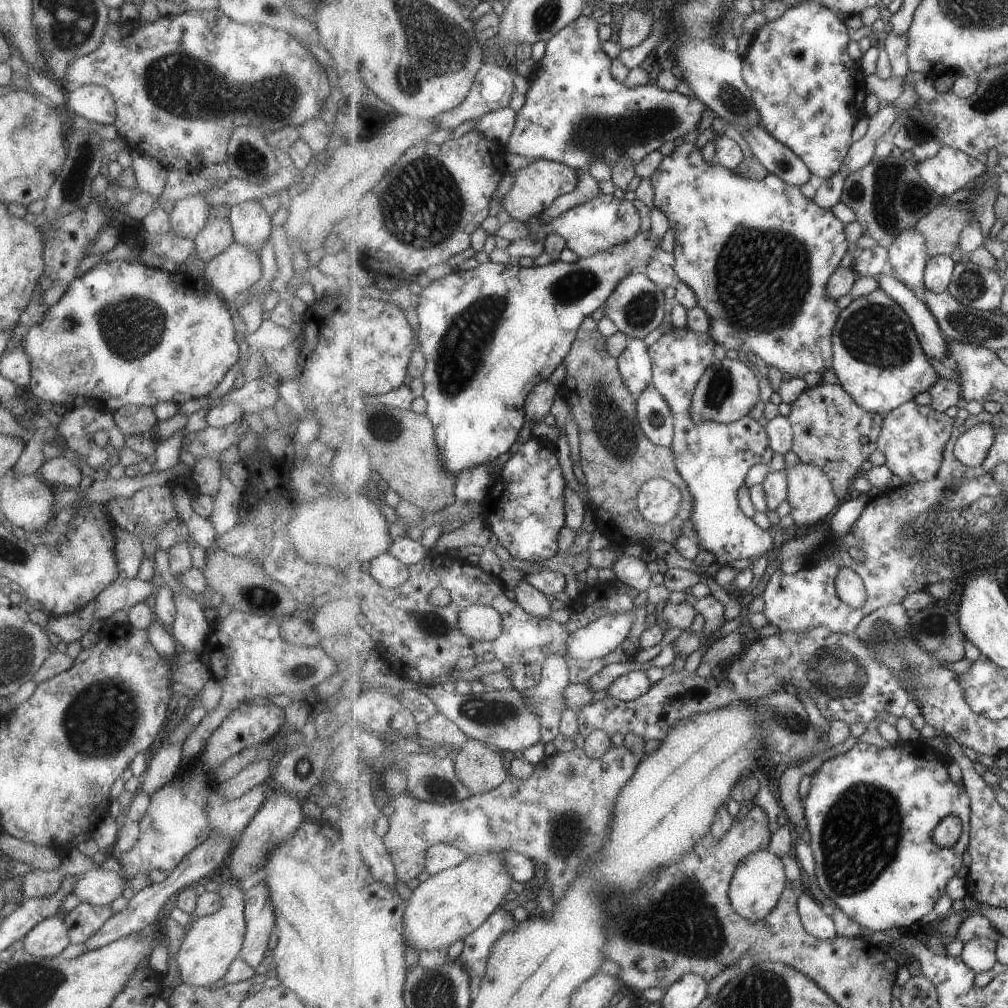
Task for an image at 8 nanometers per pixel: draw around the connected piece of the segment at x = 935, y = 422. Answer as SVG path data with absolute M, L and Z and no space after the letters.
M908 401L885 415L885 426L881 434L879 449L888 457L887 465L904 480L905 484L926 482L943 467L948 443L956 430L955 418L940 412L932 405Z

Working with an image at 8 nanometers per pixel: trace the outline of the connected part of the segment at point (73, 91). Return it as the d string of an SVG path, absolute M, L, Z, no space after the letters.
M102 85L71 87L67 93L66 109L104 125L113 123L117 115L114 97Z

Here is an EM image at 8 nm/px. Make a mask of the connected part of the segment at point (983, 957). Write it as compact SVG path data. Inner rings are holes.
M978 937L964 946L962 958L979 973L990 970L998 964L999 942L990 937Z

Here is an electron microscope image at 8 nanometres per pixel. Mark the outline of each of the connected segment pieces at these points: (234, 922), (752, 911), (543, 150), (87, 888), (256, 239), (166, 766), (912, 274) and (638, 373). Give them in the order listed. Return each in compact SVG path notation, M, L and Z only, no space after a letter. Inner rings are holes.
M220 885L223 907L208 916L192 919L192 927L185 933L184 942L175 958L182 983L195 987L208 987L224 978L229 966L239 956L246 934L244 890L239 885Z
M759 850L745 858L735 874L731 886L731 898L734 908L751 921L761 921L766 918L782 900L784 890L790 886L789 876L786 870L786 863L781 855L772 850Z
M581 16L578 20L572 22L559 32L552 40L549 42L547 47L547 52L544 59L535 63L534 69L529 76L530 85L526 89L527 100L525 105L517 112L517 125L515 131L513 132L511 141L508 144L508 151L514 154L520 154L523 156L532 157L534 159L550 159L553 161L566 163L568 166L573 166L578 172L582 169L587 170L588 164L592 160L602 159L609 166L614 168L620 161L622 161L625 156L629 161L635 163L636 166L646 158L650 156L654 150L660 150L666 142L670 140L678 140L680 136L686 136L690 134L693 130L698 129L699 124L705 120L706 110L711 110L713 112L713 117L719 117L724 123L730 123L730 120L726 121L724 118L720 117L714 110L710 109L709 106L702 100L694 95L685 95L680 91L669 91L663 89L658 83L647 85L638 85L637 87L630 87L624 84L624 81L618 80L613 75L613 59L608 57L608 52L604 50L604 44L602 44L602 38L600 38L600 24L596 18L591 16Z
M101 868L88 871L80 876L74 876L74 878L75 887L73 894L78 896L81 902L88 902L88 904L93 905L110 905L112 901L122 896L124 882L126 881L126 877L122 873L115 873Z
M244 201L232 205L227 220L232 225L234 242L246 245L259 254L272 232L271 216L260 202Z
M186 718L174 729L170 740L165 745L162 742L141 777L140 786L146 794L151 796L179 773L183 762L182 745L193 730Z
M916 228L905 230L889 251L896 276L923 298L928 290L925 274L930 259L926 235Z
M634 338L626 352L619 358L626 384L639 398L652 387L655 375L651 347L644 339Z

